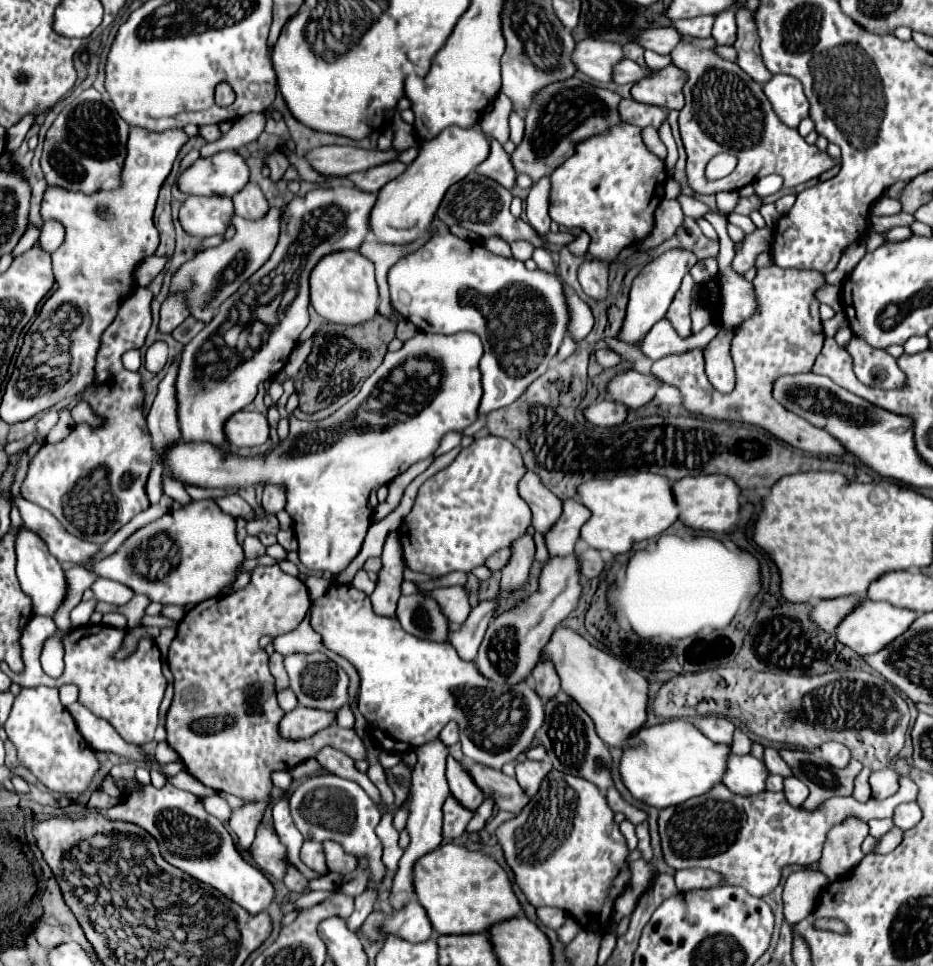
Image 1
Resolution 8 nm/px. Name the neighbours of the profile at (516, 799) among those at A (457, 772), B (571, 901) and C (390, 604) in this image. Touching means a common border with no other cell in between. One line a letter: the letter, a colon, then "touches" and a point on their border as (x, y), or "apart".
A: touches (472, 780)
B: touches (522, 807)
C: apart

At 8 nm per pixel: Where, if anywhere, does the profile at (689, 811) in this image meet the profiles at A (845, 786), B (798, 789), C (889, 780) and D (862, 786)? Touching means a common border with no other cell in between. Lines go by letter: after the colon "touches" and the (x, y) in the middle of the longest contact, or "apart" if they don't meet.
A: touches (823, 802)
B: touches (788, 802)
C: touches (890, 795)
D: touches (860, 801)

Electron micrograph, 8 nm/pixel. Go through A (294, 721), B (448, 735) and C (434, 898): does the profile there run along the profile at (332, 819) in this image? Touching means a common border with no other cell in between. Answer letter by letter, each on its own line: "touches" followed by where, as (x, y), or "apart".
A: apart
B: apart
C: apart

